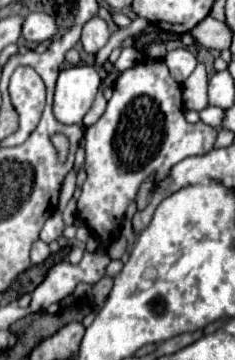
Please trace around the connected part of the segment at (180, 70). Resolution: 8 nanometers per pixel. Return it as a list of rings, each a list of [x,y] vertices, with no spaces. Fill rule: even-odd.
[[[177,48],[167,52],[167,56],[163,58],[163,62],[167,64],[171,76],[181,84],[187,80],[187,76],[195,70],[197,66],[197,58],[189,48]]]

